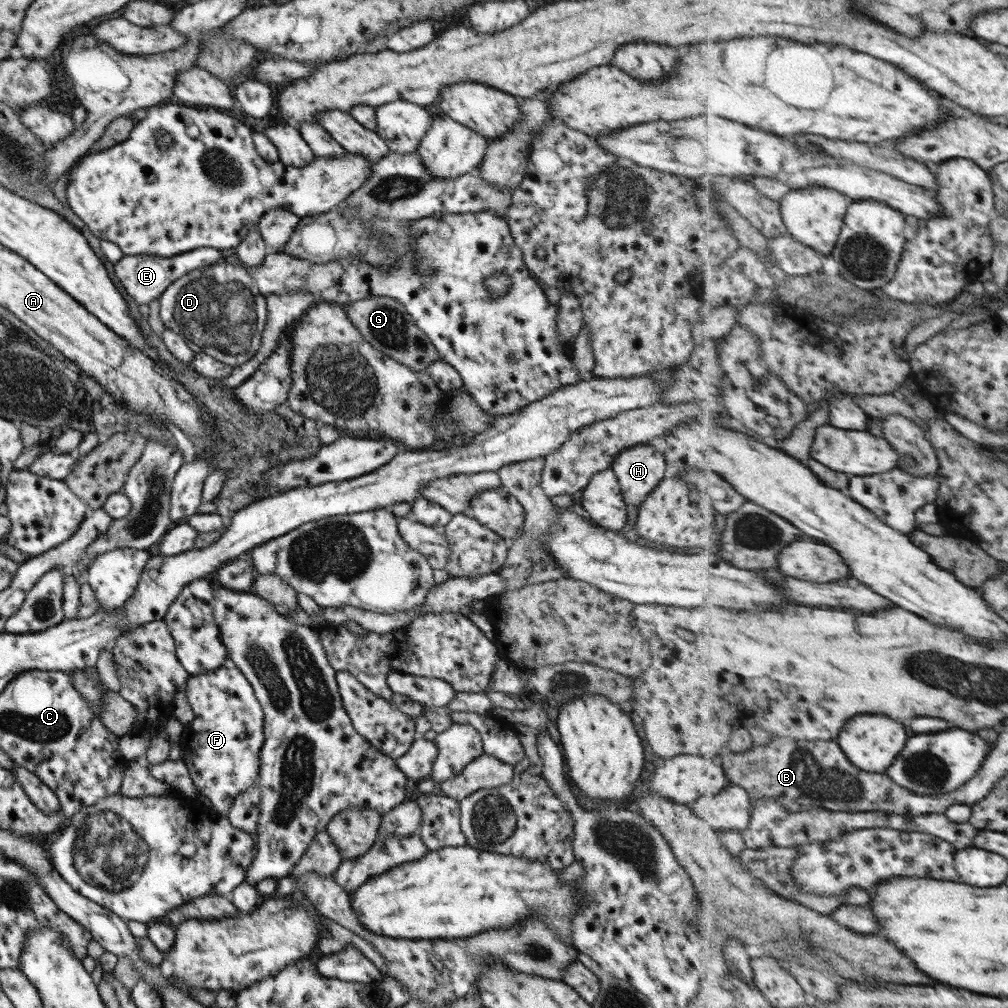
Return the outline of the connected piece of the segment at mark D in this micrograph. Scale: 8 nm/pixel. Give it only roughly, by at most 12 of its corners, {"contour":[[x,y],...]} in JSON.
{"contour":[[241,265],[159,295],[164,328],[231,367],[260,345],[266,298]]}

